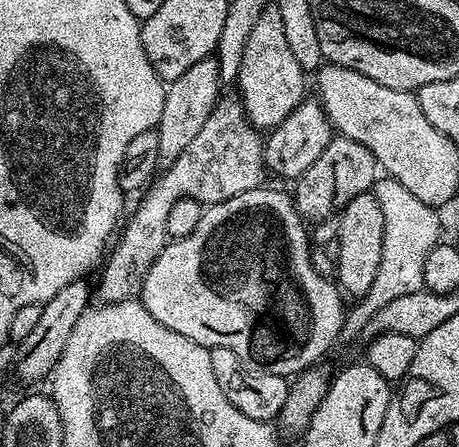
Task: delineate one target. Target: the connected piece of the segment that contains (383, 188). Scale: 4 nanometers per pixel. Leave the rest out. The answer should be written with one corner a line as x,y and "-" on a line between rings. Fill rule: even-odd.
388,175
377,178
373,183
371,194
382,208
382,259
379,261
377,276
374,277
370,289
355,302
357,304
353,308
351,306
345,312
343,327
340,330
340,339
343,342
363,336
367,332
371,317
374,317
387,302
394,301
403,294
423,290
422,274
426,255
430,253
430,249
436,247
442,237
439,212
419,201
418,197
410,193
397,179

